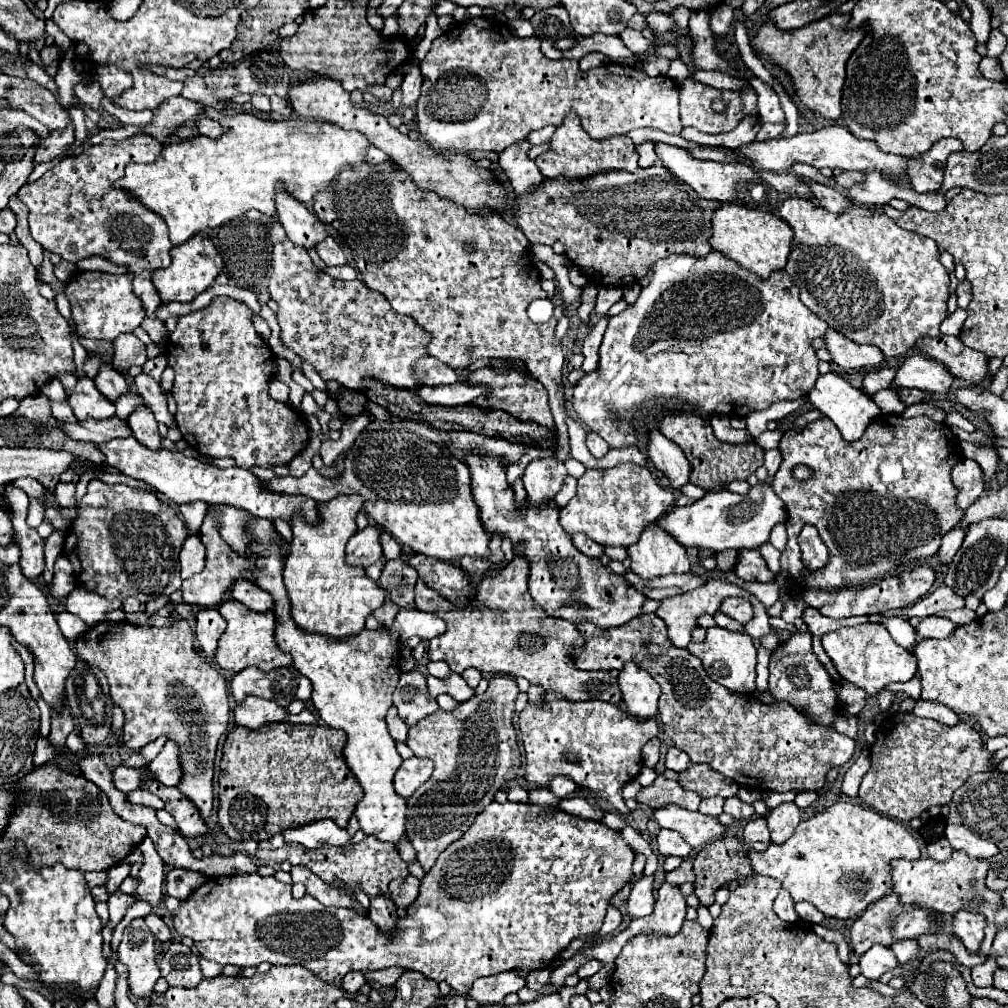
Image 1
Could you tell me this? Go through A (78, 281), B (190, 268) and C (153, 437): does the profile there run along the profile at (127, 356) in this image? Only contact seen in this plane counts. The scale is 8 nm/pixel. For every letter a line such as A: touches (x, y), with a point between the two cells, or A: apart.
A: touches (122, 334)
B: apart
C: apart

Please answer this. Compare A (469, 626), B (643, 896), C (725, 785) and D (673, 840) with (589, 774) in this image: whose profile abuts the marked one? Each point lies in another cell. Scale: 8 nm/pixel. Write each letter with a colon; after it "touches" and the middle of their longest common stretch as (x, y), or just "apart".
A: touches (582, 700)
B: apart
C: apart
D: apart

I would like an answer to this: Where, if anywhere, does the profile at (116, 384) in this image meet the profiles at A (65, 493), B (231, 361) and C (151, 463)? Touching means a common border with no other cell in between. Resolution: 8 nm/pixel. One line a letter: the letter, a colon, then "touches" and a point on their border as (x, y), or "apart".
A: apart
B: apart
C: apart

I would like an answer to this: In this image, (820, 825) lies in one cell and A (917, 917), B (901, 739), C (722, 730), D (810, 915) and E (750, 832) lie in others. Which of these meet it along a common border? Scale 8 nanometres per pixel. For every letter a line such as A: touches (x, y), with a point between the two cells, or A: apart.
A: touches (872, 903)
B: touches (879, 812)
C: apart
D: touches (813, 906)
E: touches (760, 851)

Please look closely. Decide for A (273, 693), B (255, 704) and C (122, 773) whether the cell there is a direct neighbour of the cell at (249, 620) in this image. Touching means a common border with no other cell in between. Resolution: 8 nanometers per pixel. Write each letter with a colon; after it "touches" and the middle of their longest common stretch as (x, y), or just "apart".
A: touches (261, 669)
B: apart
C: apart

